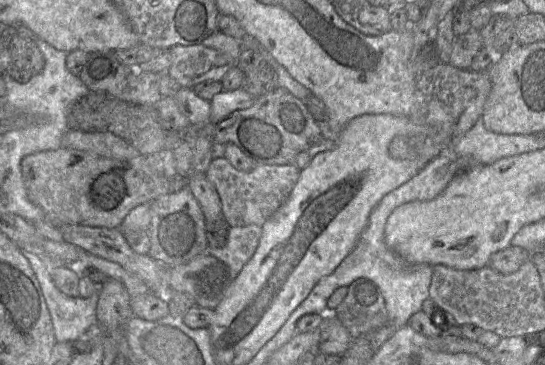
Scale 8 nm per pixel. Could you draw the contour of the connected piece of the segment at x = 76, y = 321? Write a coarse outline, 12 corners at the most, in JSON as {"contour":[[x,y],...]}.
{"contour":[[23,251],[60,342],[96,326],[99,293],[70,297],[53,283],[42,255]]}

